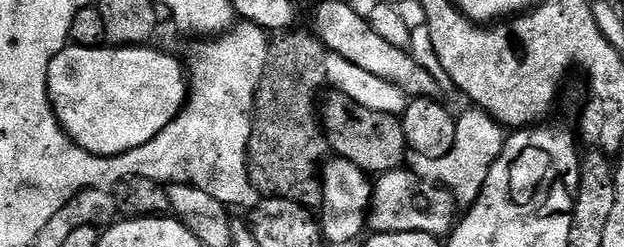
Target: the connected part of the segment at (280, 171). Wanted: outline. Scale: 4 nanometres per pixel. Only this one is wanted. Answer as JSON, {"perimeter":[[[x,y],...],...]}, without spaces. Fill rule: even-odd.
{"perimeter":[[[296,32],[277,36],[280,38],[275,38],[268,50],[268,66],[256,92],[248,174],[265,198],[286,199],[316,211],[324,204],[322,166],[330,153],[328,135],[318,112],[320,88],[325,88],[328,79],[330,54],[316,36]]]}

